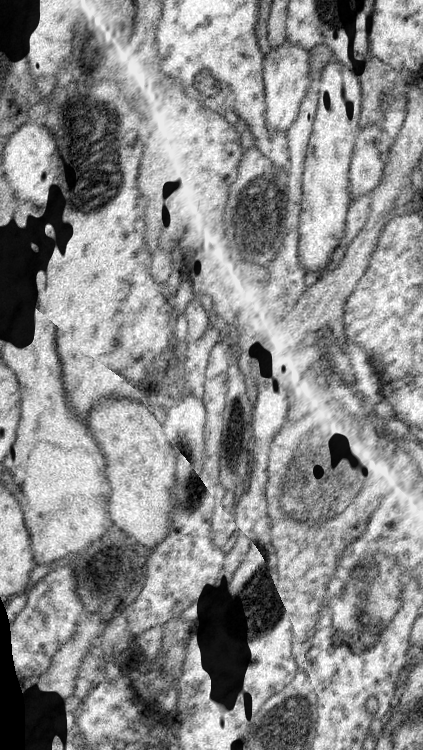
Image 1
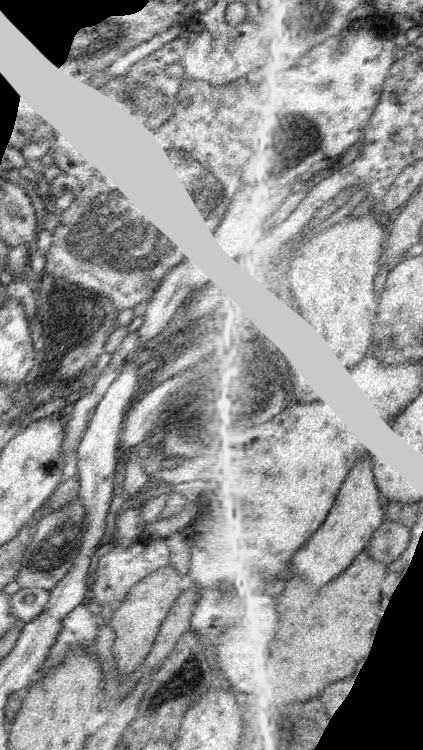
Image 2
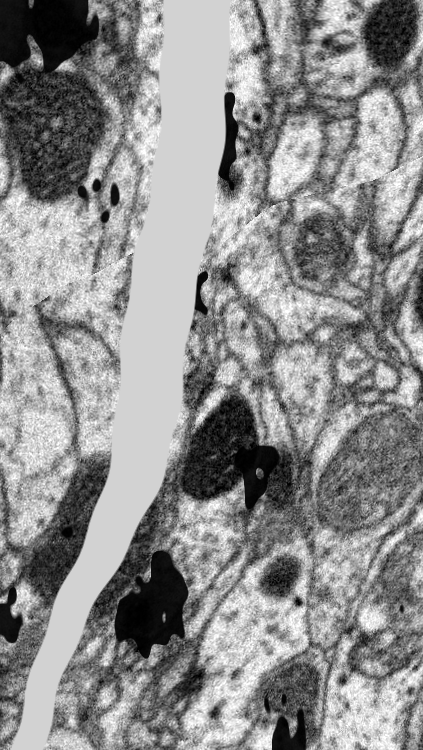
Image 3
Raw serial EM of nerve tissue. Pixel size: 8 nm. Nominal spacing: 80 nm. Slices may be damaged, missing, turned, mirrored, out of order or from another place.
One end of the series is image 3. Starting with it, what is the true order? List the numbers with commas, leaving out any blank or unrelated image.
3, 1, 2

